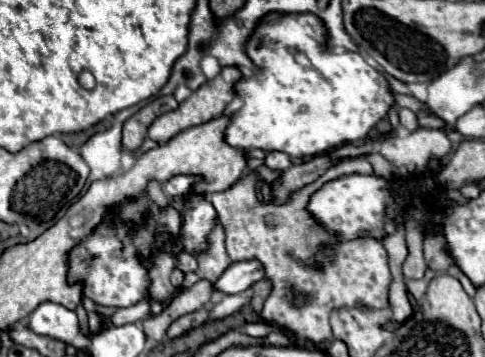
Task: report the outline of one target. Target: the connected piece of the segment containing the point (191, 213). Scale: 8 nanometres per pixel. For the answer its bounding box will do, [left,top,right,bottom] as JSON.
[163,177,215,253]

